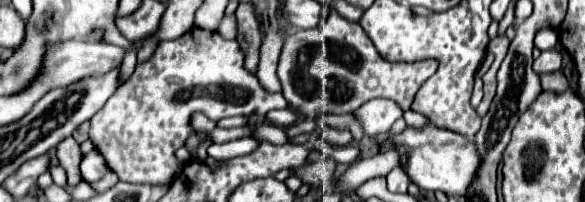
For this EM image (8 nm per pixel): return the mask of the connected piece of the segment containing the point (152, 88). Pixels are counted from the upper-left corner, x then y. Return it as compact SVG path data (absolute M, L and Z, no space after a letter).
M193 27L175 41L159 41L157 49L145 63L137 63L129 81L125 81L115 95L97 111L91 119L89 139L95 149L105 157L107 167L127 183L145 183L145 185L167 185L183 169L183 163L177 161L175 151L187 143L191 137L191 115L203 113L205 117L219 121L233 115L265 115L271 109L285 109L287 101L281 93L263 91L259 79L243 67L243 51L235 39L223 39L217 31Z

